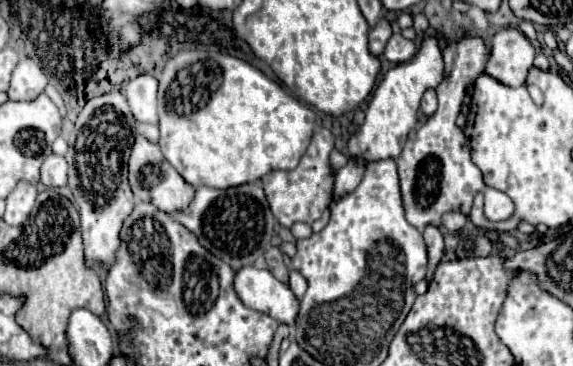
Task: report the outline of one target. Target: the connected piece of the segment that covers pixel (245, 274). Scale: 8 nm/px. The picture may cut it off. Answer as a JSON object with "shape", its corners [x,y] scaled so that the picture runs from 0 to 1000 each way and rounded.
{"shape":[[[443,724],[415,735],[408,757],[408,795],[429,839],[457,850],[485,883],[513,888],[520,822],[506,784],[485,773],[468,735],[450,735]]]}

